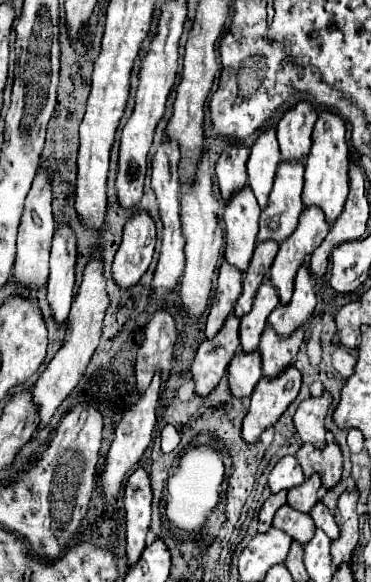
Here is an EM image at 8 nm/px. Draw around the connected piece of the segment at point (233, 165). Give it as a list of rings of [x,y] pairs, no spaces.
[[[229,145],[223,149],[215,167],[223,199],[229,199],[231,193],[239,191],[247,183],[247,157],[249,149],[245,145]]]

